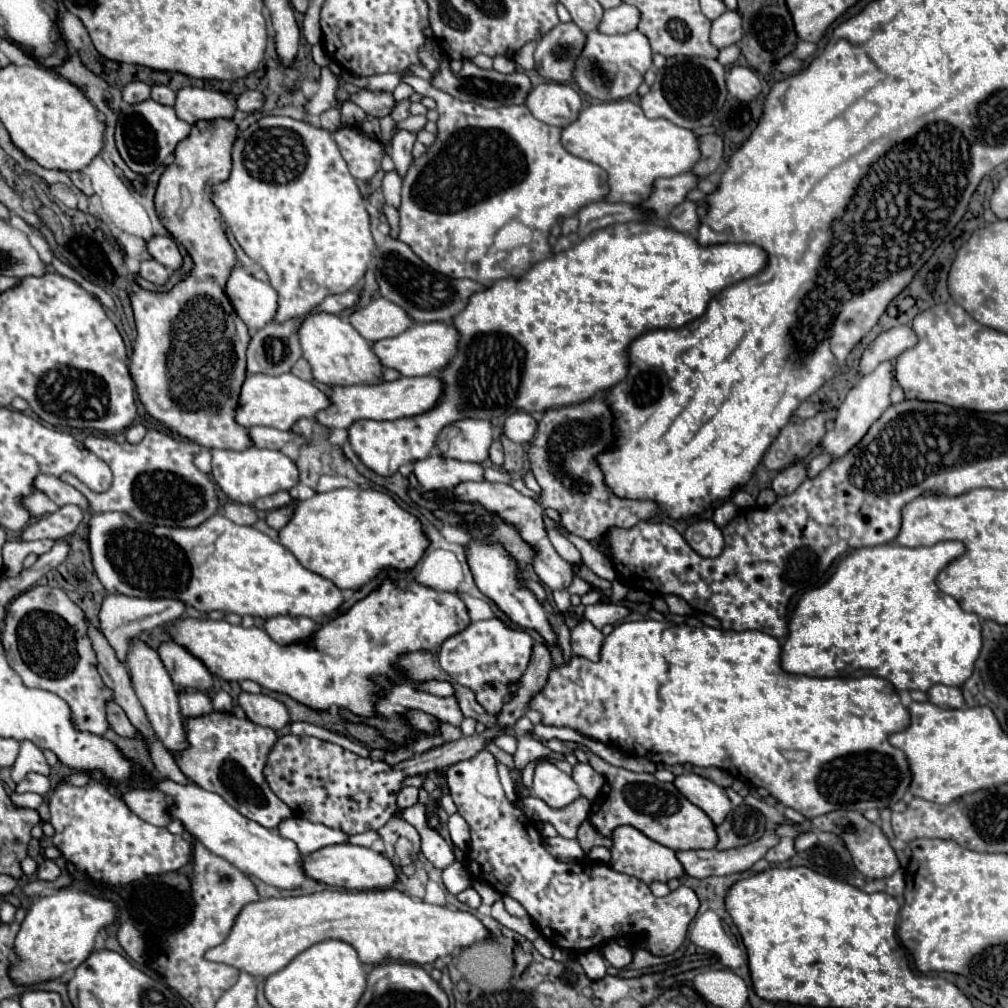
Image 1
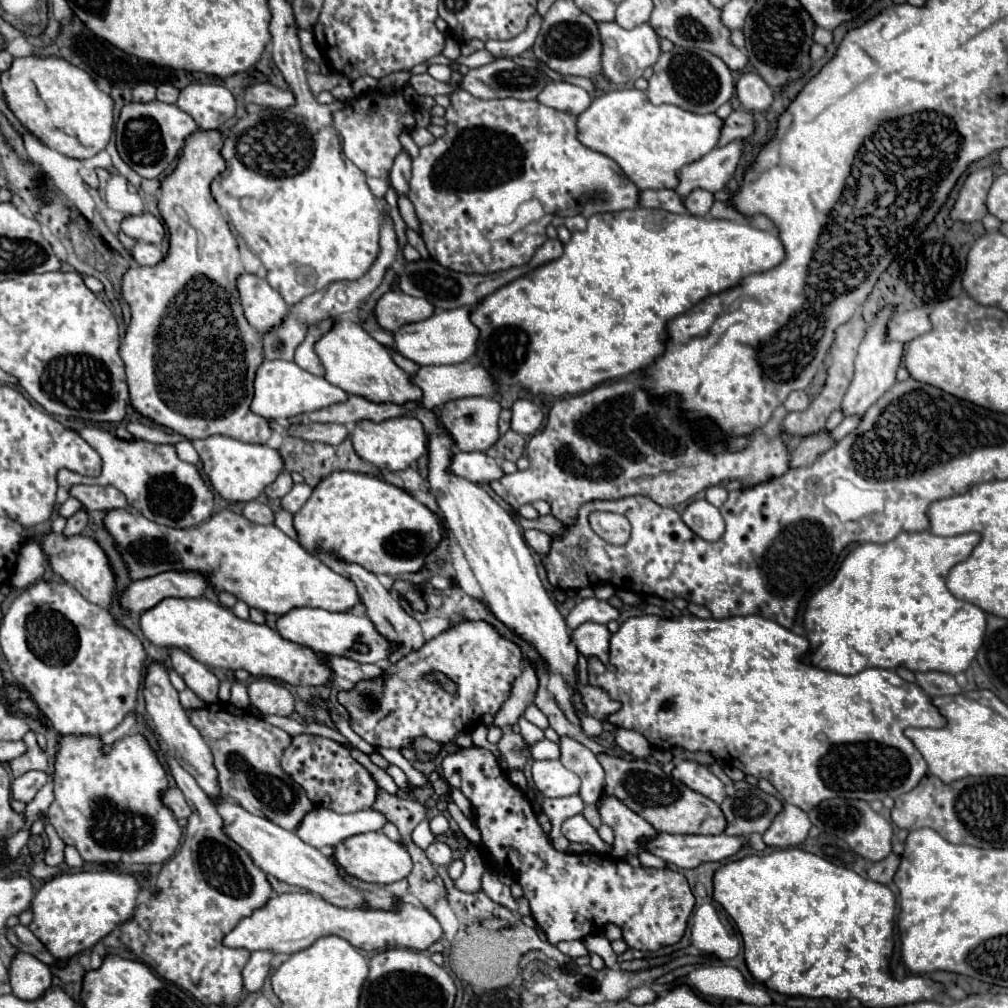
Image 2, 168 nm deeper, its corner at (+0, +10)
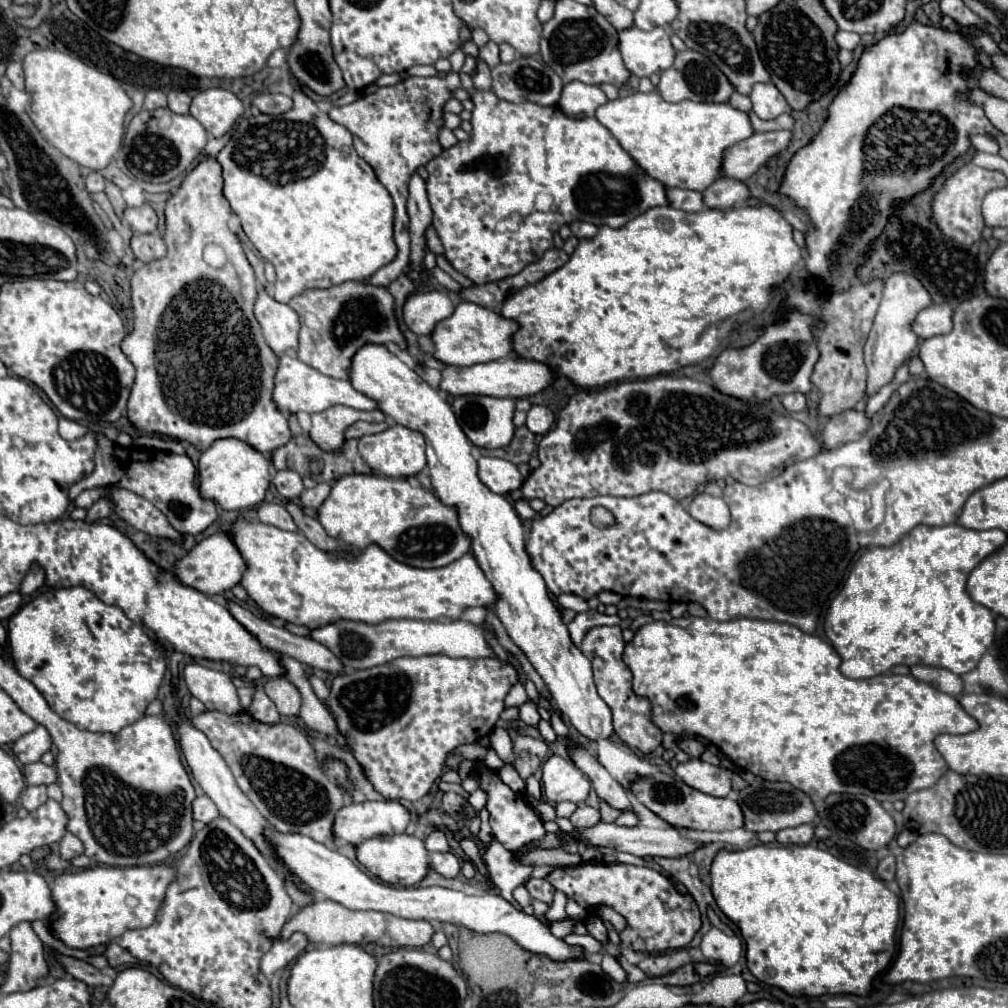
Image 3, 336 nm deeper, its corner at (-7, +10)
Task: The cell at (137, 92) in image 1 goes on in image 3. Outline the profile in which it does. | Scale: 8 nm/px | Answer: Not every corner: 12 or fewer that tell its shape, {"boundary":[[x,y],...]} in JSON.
{"boundary":[[158,89],[146,93],[144,107],[156,109],[166,105],[166,95]]}

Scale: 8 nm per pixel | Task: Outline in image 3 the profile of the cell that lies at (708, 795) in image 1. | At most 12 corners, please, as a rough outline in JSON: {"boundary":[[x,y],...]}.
{"boundary":[[690,759],[676,767],[686,785],[712,797],[732,789],[720,767]]}

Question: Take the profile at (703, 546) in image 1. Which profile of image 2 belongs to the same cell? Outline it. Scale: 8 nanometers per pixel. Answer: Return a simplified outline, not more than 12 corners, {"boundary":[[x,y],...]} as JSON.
{"boundary":[[705,499],[689,503],[681,517],[705,541],[725,531],[719,509]]}

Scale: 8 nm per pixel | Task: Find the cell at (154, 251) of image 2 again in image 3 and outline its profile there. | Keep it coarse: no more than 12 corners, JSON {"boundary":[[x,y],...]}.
{"boundary":[[134,235],[132,251],[150,263],[166,255],[160,235]]}

